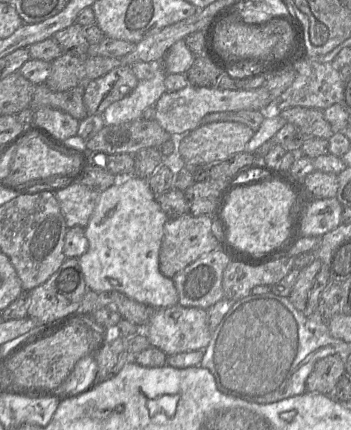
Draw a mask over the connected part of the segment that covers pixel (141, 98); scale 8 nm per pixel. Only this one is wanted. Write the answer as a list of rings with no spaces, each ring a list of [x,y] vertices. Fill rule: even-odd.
[[[159,61],[159,70],[154,77],[138,81],[133,92],[125,98],[111,104],[102,114],[105,125],[119,125],[140,119],[140,115],[149,106],[154,106],[158,99],[166,92],[164,80],[166,73],[161,69]]]

